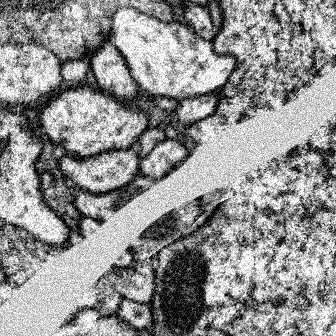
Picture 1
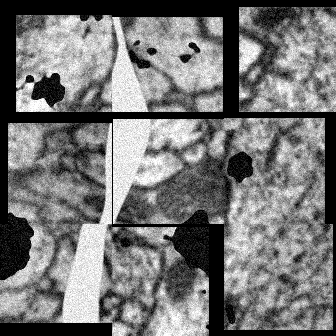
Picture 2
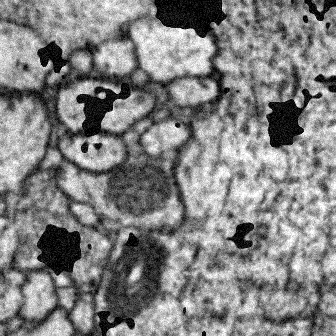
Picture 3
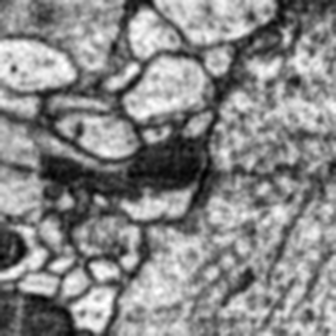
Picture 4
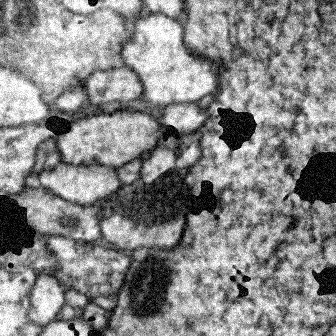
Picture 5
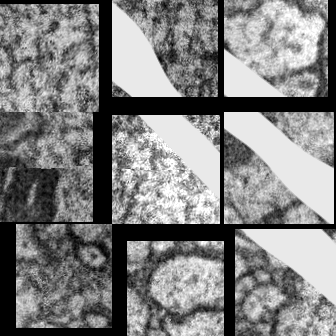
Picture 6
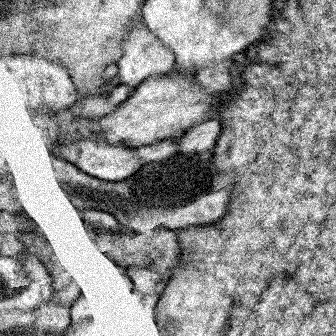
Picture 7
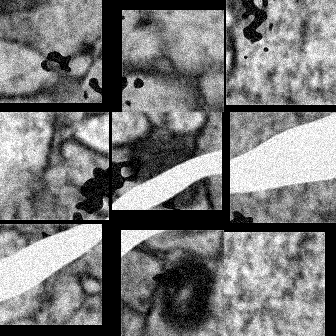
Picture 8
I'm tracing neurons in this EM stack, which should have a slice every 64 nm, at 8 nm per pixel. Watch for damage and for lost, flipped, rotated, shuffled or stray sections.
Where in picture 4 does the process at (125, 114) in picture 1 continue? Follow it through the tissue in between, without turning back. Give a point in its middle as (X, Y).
(177, 86)

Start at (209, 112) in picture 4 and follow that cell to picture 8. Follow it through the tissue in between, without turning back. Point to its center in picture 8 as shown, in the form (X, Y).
(185, 118)

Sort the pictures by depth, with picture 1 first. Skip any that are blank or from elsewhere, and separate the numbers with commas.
1, 6, 3, 8, 5, 2, 7, 4

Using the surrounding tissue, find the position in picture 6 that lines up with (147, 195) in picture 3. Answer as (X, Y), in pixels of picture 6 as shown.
(7, 113)

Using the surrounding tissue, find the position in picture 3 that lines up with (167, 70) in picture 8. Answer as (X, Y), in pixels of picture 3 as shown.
(139, 77)

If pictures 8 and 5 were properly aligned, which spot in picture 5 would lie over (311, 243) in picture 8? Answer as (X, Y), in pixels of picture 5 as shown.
(292, 235)

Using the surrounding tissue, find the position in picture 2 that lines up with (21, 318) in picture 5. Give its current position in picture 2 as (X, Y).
(31, 300)

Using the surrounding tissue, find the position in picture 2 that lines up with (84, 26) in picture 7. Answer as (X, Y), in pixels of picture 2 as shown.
(70, 47)

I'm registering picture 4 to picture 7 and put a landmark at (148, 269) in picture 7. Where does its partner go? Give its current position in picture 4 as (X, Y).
(109, 265)

